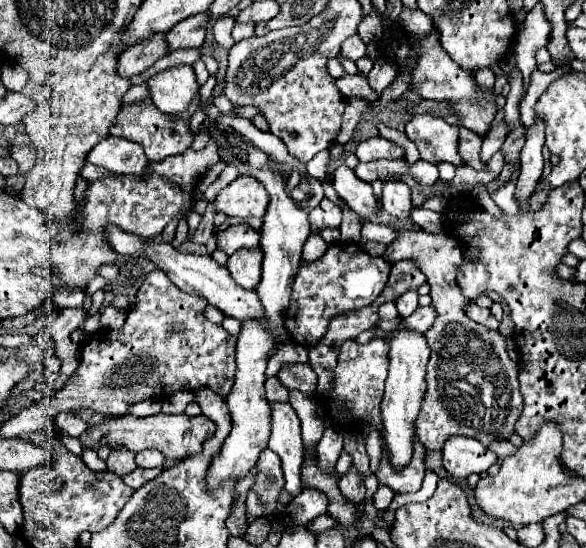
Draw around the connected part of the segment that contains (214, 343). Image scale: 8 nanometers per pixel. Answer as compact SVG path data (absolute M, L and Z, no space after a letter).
M162 270L150 272L138 290L138 304L128 312L126 324L118 330L100 328L94 332L80 350L78 370L50 400L42 400L42 406L48 408L50 416L56 416L64 410L92 410L104 416L124 416L128 406L136 402L148 398L164 400L164 396L172 396L178 390L198 390L206 386L226 398L234 384L237 337L228 334L222 326L208 322L204 318L204 308L206 300L198 300L198 296L190 296L180 288L174 288Z

